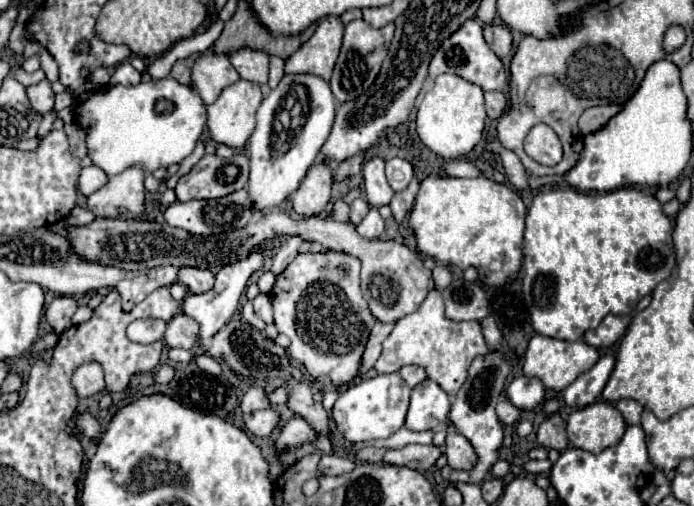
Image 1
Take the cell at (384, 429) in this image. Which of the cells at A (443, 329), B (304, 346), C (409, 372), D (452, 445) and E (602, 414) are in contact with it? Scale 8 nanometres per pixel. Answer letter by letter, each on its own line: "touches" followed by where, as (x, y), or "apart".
A: touches (385, 372)
B: touches (348, 384)
C: touches (403, 380)
D: apart
E: apart

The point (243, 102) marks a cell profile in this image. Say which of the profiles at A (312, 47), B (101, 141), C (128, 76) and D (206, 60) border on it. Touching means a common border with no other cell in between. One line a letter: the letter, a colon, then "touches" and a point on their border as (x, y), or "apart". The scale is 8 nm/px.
A: apart
B: touches (206, 118)
C: apart
D: touches (222, 90)

